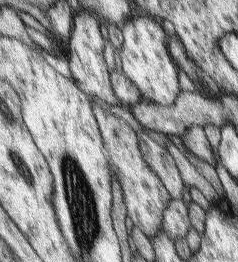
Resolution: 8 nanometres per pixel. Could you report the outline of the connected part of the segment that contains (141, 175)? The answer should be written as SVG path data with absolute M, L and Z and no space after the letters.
M93 104L93 106L96 107L97 118L100 119L101 130L104 131L105 142L108 144L109 154L113 160L113 171L116 172L116 178L121 180L128 216L134 222L135 228L145 230L145 234L153 239L163 228L163 212L167 212L173 199L172 194L169 194L165 183L161 182L157 171L149 166L135 128L127 120L113 114L111 110L105 110L101 104Z

